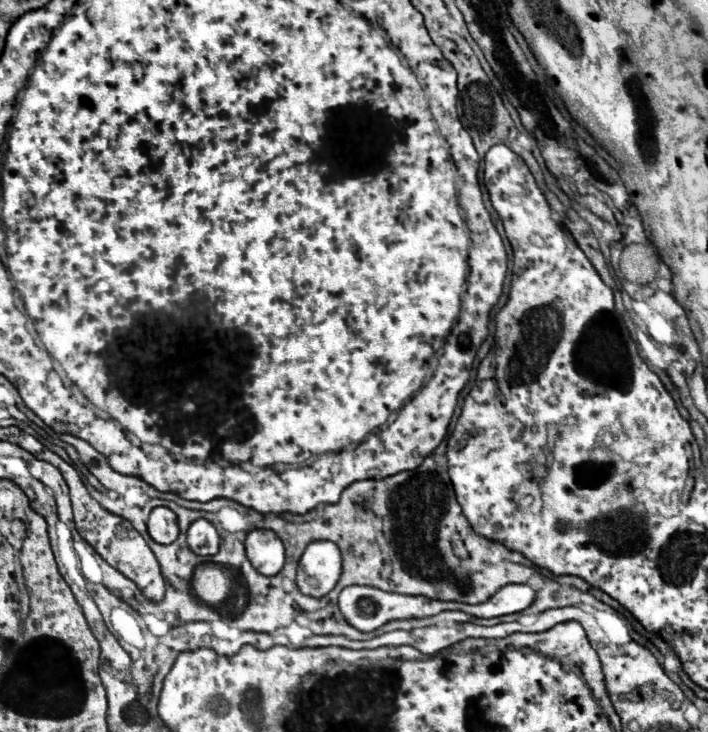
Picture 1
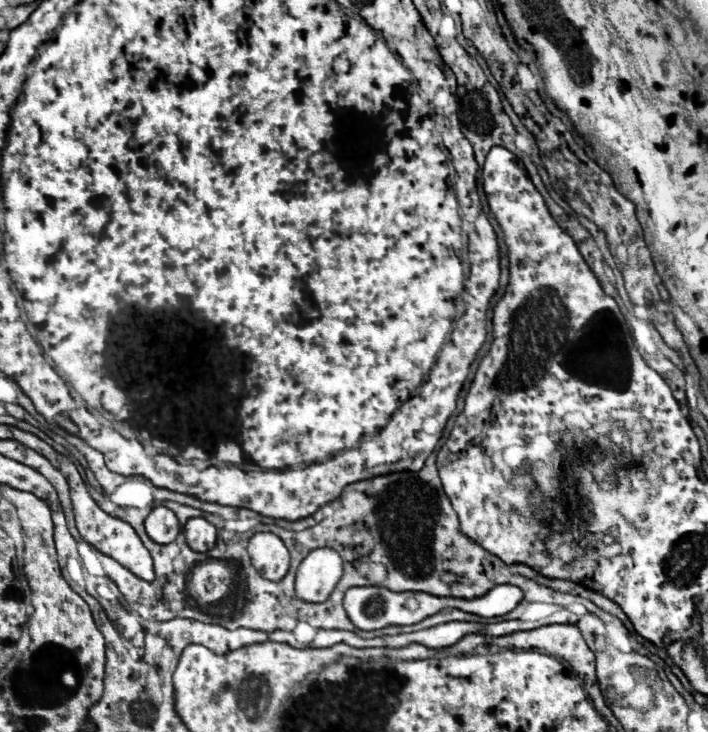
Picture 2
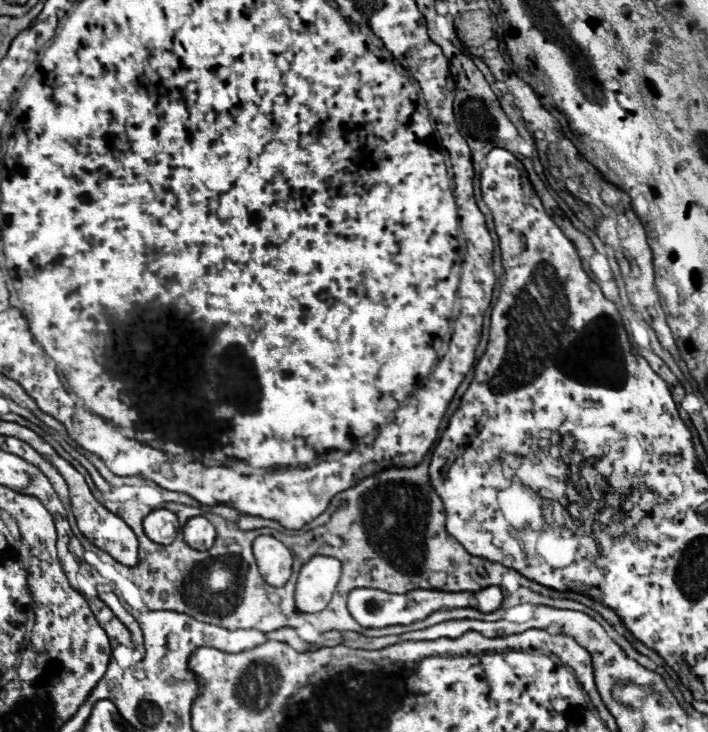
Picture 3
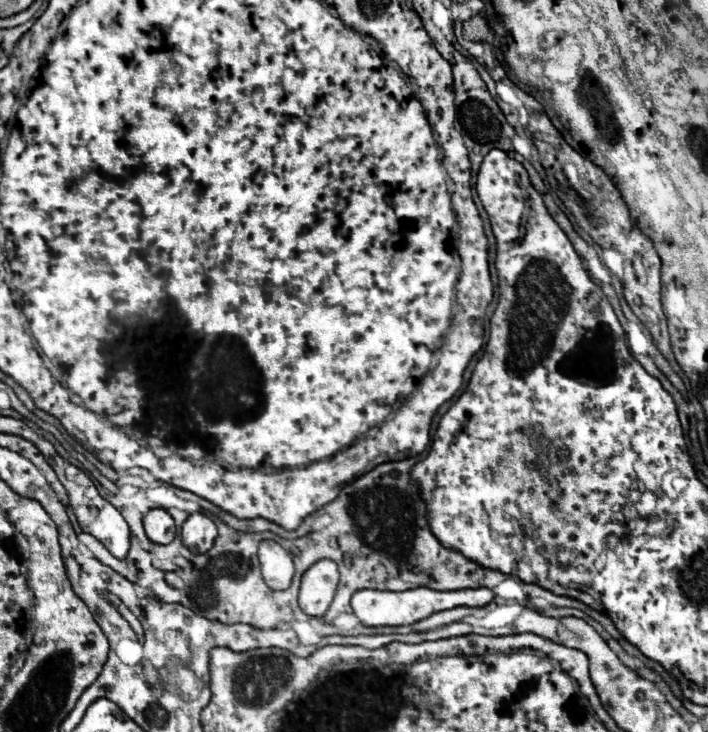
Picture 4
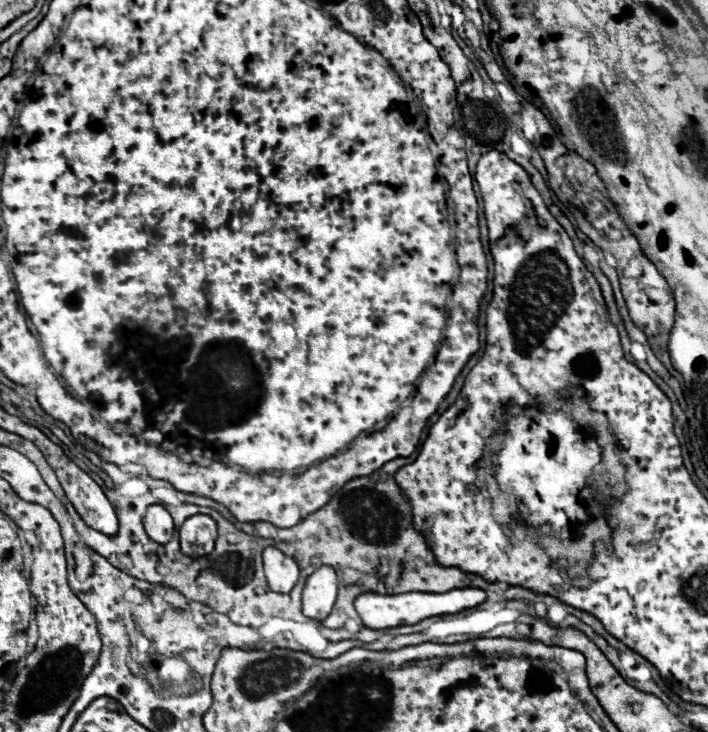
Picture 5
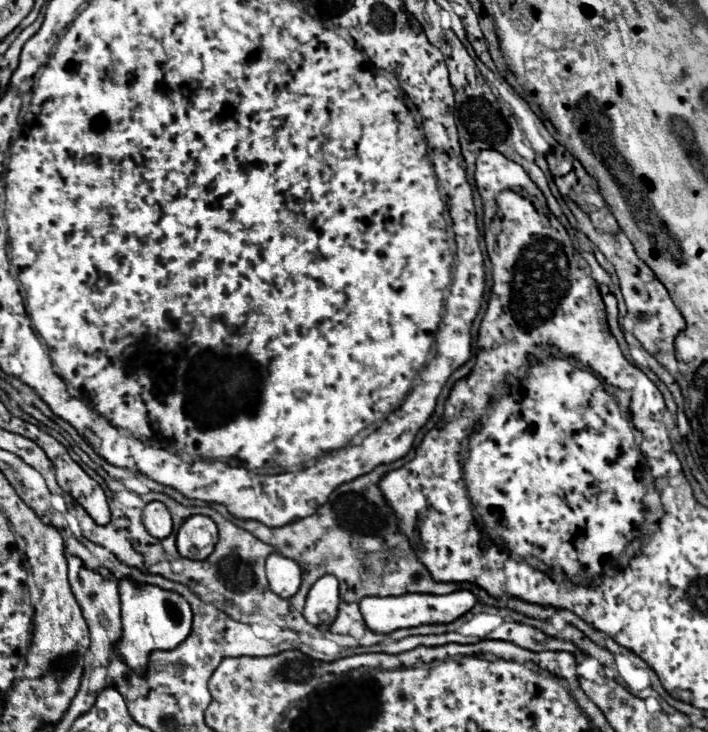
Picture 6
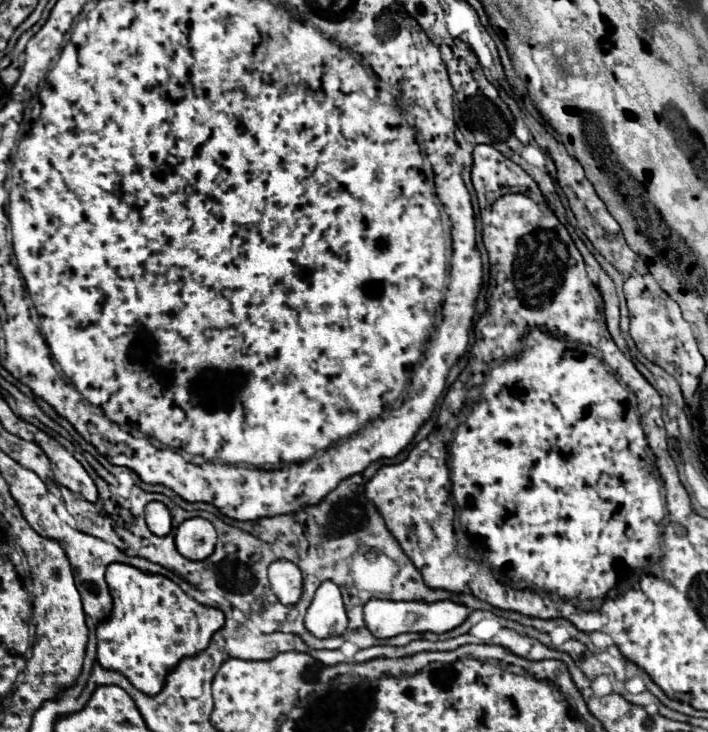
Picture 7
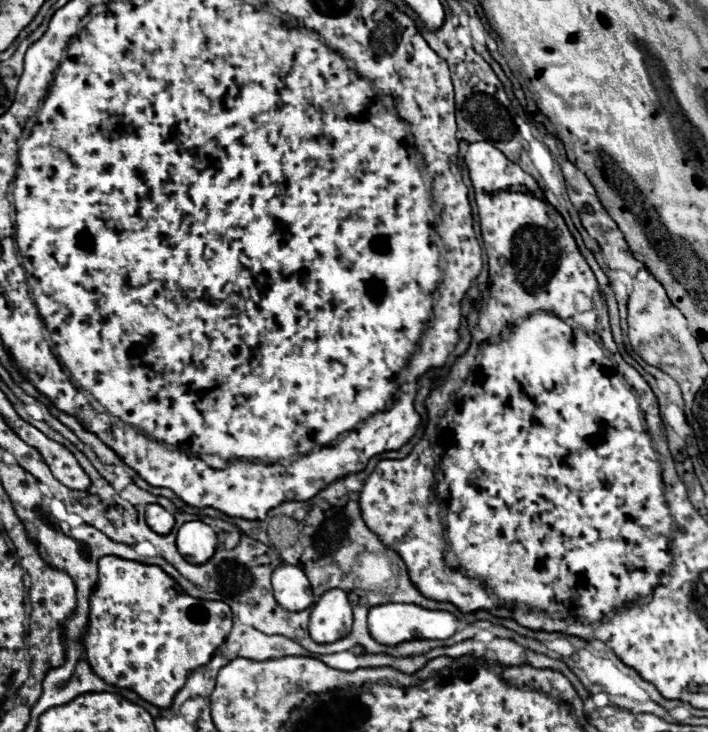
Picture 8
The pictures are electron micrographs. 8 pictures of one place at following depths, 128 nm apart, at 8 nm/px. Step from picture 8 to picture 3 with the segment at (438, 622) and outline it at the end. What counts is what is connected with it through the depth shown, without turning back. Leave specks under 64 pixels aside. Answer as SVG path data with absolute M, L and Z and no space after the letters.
M498 586L482 588L478 592L442 592L442 590L410 590L404 594L390 594L374 588L356 588L348 596L348 610L352 618L364 628L384 628L394 624L412 624L416 620L424 620L436 610L442 608L476 608L480 612L494 612L502 604L502 590Z

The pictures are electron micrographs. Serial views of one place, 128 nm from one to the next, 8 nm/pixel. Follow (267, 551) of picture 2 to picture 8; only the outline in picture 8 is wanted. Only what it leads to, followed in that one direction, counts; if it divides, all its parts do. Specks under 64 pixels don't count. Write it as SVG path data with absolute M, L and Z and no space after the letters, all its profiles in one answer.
M280 564L272 574L276 602L290 612L306 610L314 602L314 594L306 574L290 564Z

